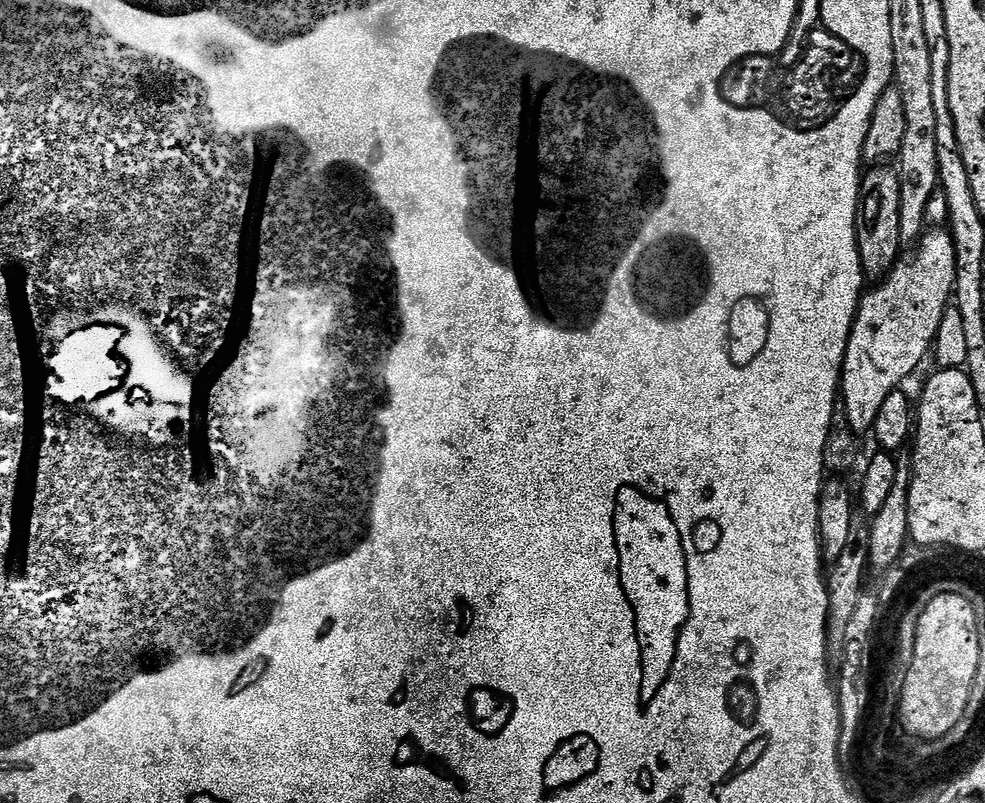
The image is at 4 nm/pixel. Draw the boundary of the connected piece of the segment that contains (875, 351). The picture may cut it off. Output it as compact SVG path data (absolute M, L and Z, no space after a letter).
M928 230L921 235L918 243L915 245L914 251L916 251L916 256L912 256L907 260L907 258L901 258L897 260L895 266L893 266L891 272L888 273L887 276L883 277L879 281L880 288L876 288L871 292L871 290L865 291L863 295L861 295L860 298L860 308L856 311L856 321L852 324L852 333L850 334L850 342L846 346L846 354L844 355L844 370L840 377L840 396L842 397L842 411L846 414L846 418L849 420L849 424L852 427L853 431L855 431L857 434L863 434L863 432L866 432L866 434L872 432L872 427L874 426L874 422L878 418L878 409L882 407L882 402L886 402L886 398L890 398L890 394L894 391L897 391L901 387L900 383L903 382L904 379L907 378L908 375L911 374L912 371L915 370L916 367L919 366L920 363L923 362L924 359L928 356L928 351L932 348L932 343L936 340L936 335L940 332L940 323L944 320L944 311L947 310L948 304L950 308L950 301L953 299L954 293L956 291L956 247L954 246L954 242L952 241L952 233L948 230Z

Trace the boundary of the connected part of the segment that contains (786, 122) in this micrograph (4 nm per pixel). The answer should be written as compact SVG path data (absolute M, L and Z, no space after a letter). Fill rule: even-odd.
M824 32L824 36L816 36L816 44L808 44L808 40L784 40L784 44L780 44L780 48L775 48L773 52L747 52L744 56L739 56L737 60L732 60L732 64L728 64L728 68L724 68L724 72L720 72L720 80L716 80L716 96L727 108L736 108L736 112L761 112L764 116L772 116L772 120L776 120L776 124L781 124L783 128L789 128L791 132L808 136L815 132L824 132L827 123L834 122L842 115L840 108L848 109L849 105L856 101L856 88L852 88L852 84L865 84L864 80L848 80L848 76L856 76L856 68L852 68L852 64L848 64L848 60L852 60L852 56L844 56L844 40L840 40L840 36L832 36L832 32ZM820 64L828 64L828 76L816 76L816 72L820 72ZM796 68L804 68L804 72L812 72L812 76L816 76L816 80L796 80Z

